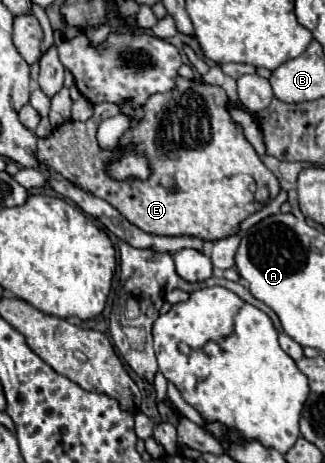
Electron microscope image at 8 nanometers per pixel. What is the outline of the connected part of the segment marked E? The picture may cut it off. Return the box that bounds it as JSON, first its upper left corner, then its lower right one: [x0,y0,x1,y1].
[36,77,280,241]

